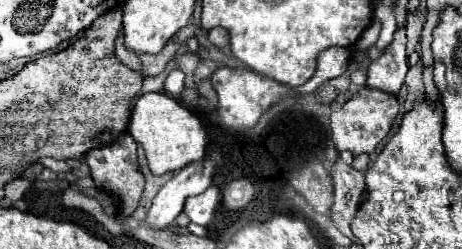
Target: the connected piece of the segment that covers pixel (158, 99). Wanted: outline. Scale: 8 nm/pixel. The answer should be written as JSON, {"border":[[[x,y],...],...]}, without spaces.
{"border":[[[144,94],[138,98],[132,116],[128,132],[136,142],[142,144],[148,160],[148,168],[160,176],[166,172],[174,172],[178,168],[184,168],[188,160],[198,160],[202,152],[206,152],[206,130],[198,116],[190,112],[182,102],[166,96],[166,94]]]}

